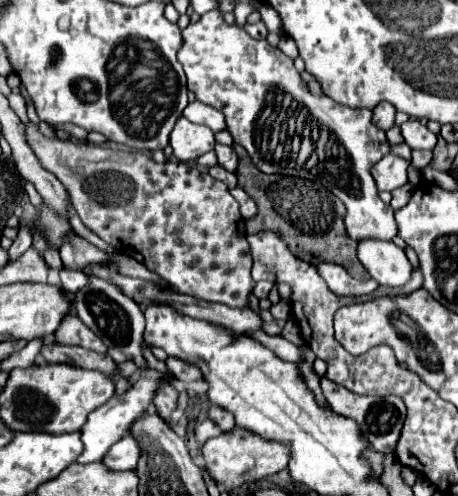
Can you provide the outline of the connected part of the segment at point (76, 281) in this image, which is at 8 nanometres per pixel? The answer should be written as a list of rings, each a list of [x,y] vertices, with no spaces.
[[[62,268],[62,272],[60,272],[60,286],[62,286],[62,290],[66,294],[76,294],[84,284],[86,284],[84,272],[68,272],[66,268]]]

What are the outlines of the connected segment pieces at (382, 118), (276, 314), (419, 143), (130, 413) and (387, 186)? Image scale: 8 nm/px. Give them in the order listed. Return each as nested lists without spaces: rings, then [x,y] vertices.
[[[380,102],[374,110],[374,116],[372,116],[372,122],[382,128],[382,130],[388,130],[390,126],[394,126],[394,114],[396,114],[396,108],[388,102]]]
[[[281,299],[270,308],[270,312],[274,319],[288,320],[291,317],[290,301]]]
[[[408,120],[402,126],[402,136],[404,142],[414,150],[432,150],[436,146],[436,134],[430,132],[424,124],[420,124],[418,120]]]
[[[148,368],[142,372],[140,380],[132,384],[132,388],[122,394],[122,396],[114,396],[108,400],[108,404],[96,408],[96,412],[92,412],[92,416],[88,416],[88,424],[84,424],[82,428],[82,442],[84,442],[84,452],[80,456],[80,464],[88,464],[88,462],[100,462],[102,456],[108,452],[108,448],[118,442],[132,426],[132,422],[140,416],[144,416],[150,408],[152,408],[152,396],[154,390],[158,388],[160,382],[164,382],[166,376],[162,376],[160,372]]]
[[[388,154],[380,162],[376,162],[370,172],[372,172],[372,178],[376,180],[378,192],[382,190],[392,192],[404,186],[408,182],[408,166],[410,166],[408,160],[394,154]]]

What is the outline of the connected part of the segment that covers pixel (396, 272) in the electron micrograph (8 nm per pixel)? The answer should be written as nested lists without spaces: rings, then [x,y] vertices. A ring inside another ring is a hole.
[[[362,240],[358,242],[358,258],[380,286],[400,288],[412,276],[412,264],[394,242]]]

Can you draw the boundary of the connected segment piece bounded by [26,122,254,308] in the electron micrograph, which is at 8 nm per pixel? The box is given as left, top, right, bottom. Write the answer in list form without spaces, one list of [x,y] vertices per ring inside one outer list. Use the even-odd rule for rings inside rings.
[[[32,122],[26,126],[26,138],[44,168],[48,168],[66,186],[84,226],[98,234],[104,242],[142,262],[148,270],[170,282],[176,292],[210,302],[222,302],[230,308],[242,308],[248,304],[248,294],[254,288],[254,280],[250,276],[252,256],[248,252],[238,202],[228,192],[226,184],[220,184],[220,180],[202,172],[194,162],[170,160],[166,164],[158,164],[146,156],[148,152],[126,152],[96,144],[52,140],[42,136],[38,126]]]

